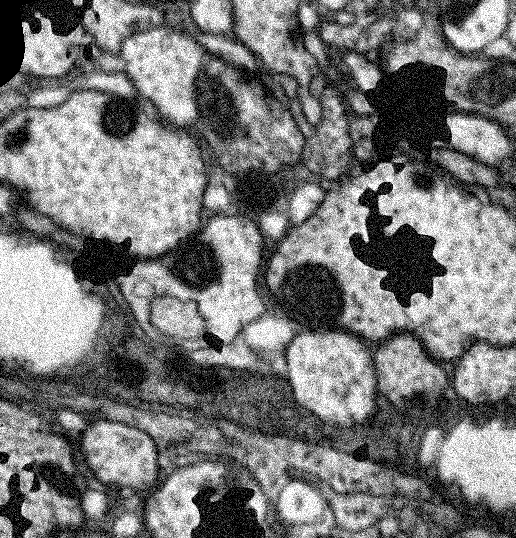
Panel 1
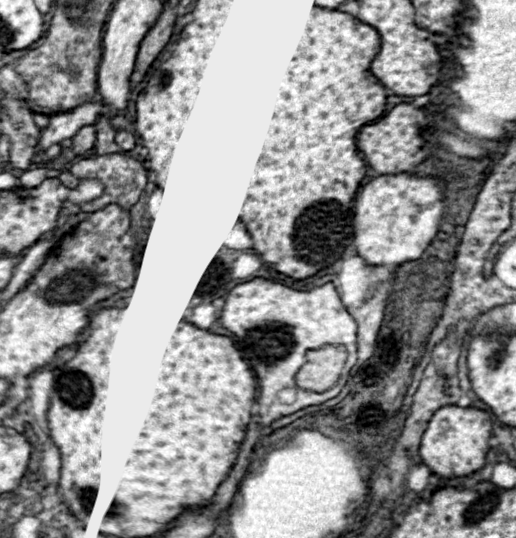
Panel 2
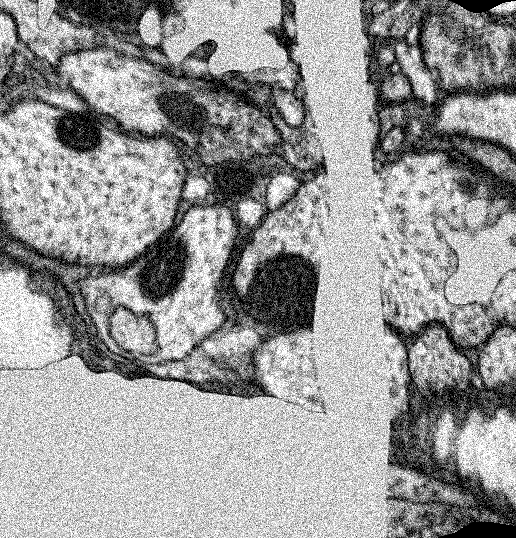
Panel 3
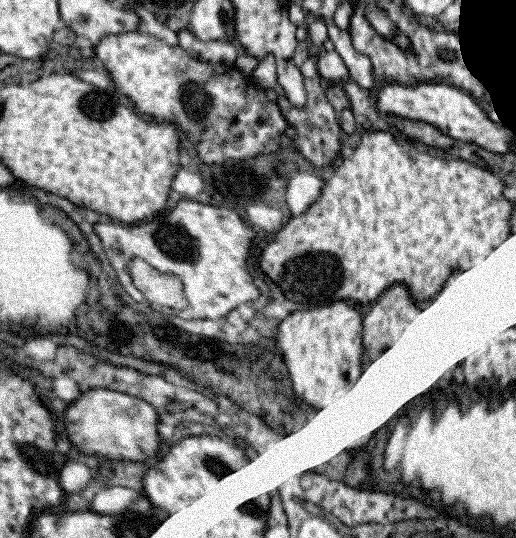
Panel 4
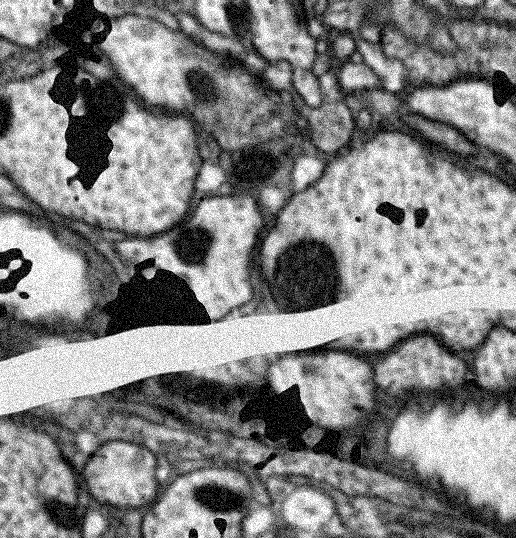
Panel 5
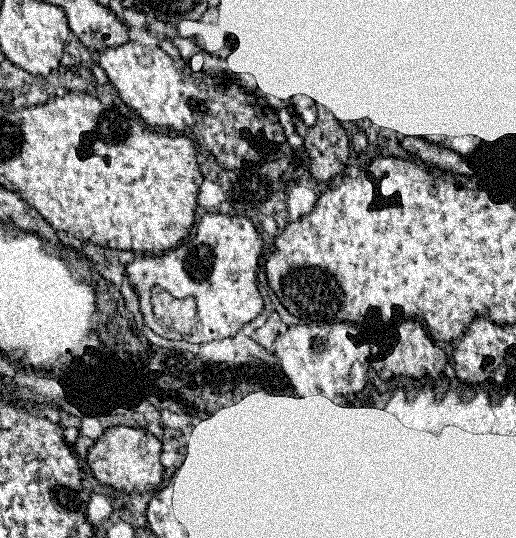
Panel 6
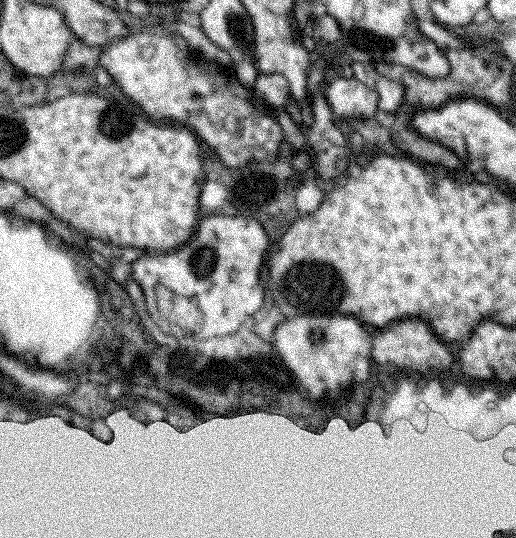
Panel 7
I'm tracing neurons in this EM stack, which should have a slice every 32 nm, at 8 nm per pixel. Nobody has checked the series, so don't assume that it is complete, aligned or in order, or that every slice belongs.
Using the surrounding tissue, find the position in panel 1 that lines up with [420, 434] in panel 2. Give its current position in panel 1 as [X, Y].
[121, 420]

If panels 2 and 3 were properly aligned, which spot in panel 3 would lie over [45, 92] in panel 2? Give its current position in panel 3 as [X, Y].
[439, 31]

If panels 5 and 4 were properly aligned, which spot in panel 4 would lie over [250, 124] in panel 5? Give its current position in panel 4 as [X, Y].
[235, 135]

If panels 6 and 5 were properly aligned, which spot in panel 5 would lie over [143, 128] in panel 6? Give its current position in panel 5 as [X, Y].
[138, 106]

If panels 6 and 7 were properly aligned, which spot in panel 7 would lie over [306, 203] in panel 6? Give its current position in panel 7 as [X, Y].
[312, 201]

